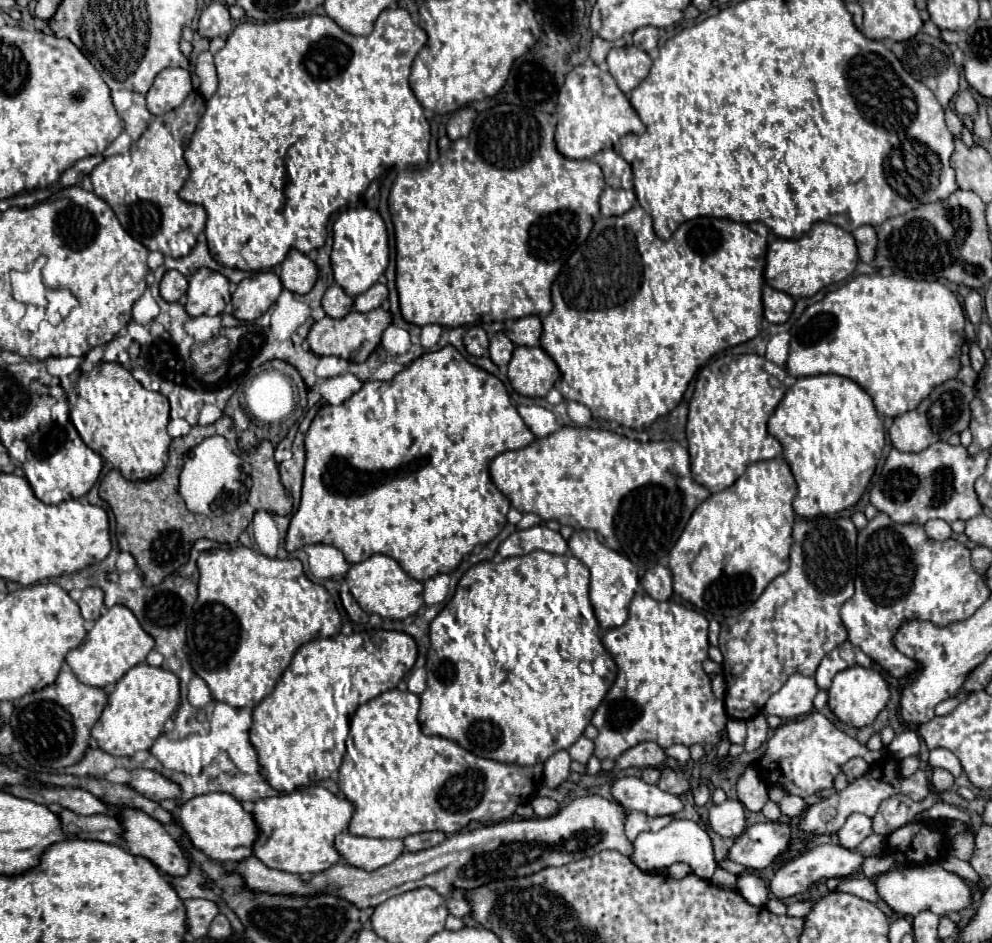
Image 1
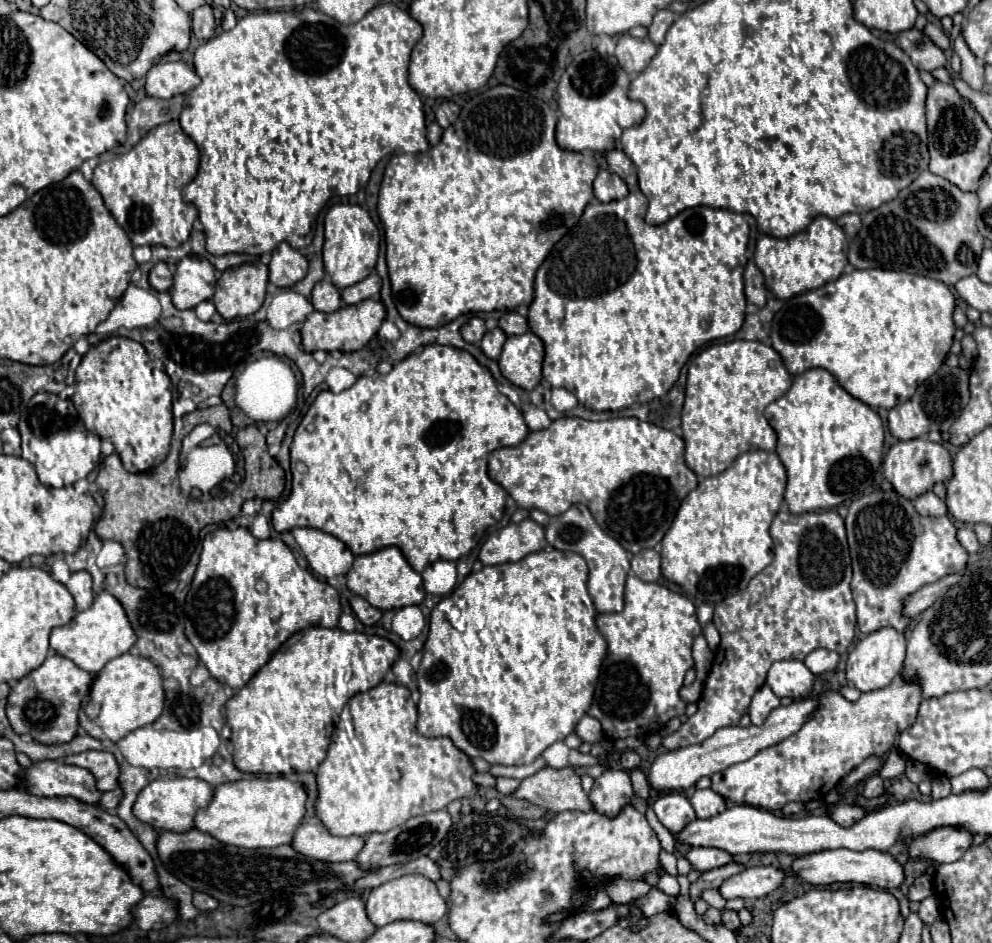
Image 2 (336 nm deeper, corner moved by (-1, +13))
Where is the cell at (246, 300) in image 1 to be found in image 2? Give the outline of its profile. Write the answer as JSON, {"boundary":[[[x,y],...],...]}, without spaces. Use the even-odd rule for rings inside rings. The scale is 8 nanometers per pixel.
{"boundary":[[[262,262],[228,268],[216,282],[214,304],[222,318],[232,320],[258,312],[268,286],[268,266]]]}

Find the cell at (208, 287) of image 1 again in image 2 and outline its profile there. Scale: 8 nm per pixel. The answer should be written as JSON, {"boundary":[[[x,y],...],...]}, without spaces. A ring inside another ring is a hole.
{"boundary":[[[186,256],[178,262],[174,272],[172,302],[178,310],[194,308],[210,300],[216,290],[216,268],[200,256]]]}

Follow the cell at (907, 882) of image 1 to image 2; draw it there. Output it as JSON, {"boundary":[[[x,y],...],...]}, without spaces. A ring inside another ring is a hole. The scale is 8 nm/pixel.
{"boundary":[[[836,848],[828,852],[816,852],[804,858],[798,858],[792,868],[798,872],[798,876],[814,886],[828,886],[834,882],[856,882],[856,884],[868,884],[882,890],[894,890],[904,882],[904,868],[896,862],[896,858],[888,852],[880,850],[864,850],[864,852],[852,852],[848,848]]]}

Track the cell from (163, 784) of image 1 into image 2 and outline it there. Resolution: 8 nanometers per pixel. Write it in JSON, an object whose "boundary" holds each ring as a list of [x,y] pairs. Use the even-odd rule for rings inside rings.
{"boundary":[[[88,750],[88,752],[68,756],[68,758],[64,758],[64,762],[90,770],[96,776],[98,788],[102,792],[108,792],[108,790],[114,790],[120,786],[120,780],[118,780],[120,778],[120,766],[118,766],[114,754],[110,754],[110,752]]]}

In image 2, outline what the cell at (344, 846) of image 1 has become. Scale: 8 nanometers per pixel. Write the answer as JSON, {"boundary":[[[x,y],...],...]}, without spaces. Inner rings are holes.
{"boundary":[[[307,800],[303,821],[308,824],[302,824],[296,830],[292,846],[304,856],[312,856],[314,860],[324,862],[346,862],[356,860],[360,848],[364,846],[362,836],[332,836],[315,814],[314,800]]]}

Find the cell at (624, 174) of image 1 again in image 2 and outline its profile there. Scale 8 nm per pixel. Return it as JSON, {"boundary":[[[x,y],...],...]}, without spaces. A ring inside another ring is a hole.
{"boundary":[[[614,148],[614,150],[606,152],[606,162],[608,162],[608,168],[612,172],[616,172],[629,187],[637,185],[636,168],[622,150]]]}

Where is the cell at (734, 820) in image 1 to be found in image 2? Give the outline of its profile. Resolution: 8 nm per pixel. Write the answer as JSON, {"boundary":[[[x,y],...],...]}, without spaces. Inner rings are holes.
{"boundary":[[[712,788],[706,790],[696,790],[694,796],[690,798],[692,808],[696,810],[696,818],[712,818],[720,812],[726,810],[726,800]]]}

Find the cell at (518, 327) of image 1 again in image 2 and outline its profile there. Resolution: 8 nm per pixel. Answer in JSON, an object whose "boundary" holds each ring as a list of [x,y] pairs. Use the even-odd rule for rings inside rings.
{"boundary":[[[506,312],[500,320],[498,326],[510,336],[510,334],[524,334],[528,332],[528,320],[524,316],[520,316],[518,312]]]}

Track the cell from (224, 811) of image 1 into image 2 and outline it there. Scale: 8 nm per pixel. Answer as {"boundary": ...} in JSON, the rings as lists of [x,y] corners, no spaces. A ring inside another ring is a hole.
{"boundary":[[[158,778],[154,782],[150,782],[138,796],[136,804],[134,804],[134,814],[154,826],[156,830],[170,830],[170,832],[190,832],[194,828],[192,820],[196,816],[196,812],[200,808],[204,808],[204,804],[212,802],[212,792],[214,786],[210,786],[208,782],[200,780],[200,778]]]}

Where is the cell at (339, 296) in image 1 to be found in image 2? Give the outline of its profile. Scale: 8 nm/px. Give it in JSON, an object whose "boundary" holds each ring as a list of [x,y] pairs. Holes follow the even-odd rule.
{"boundary":[[[318,282],[312,290],[312,304],[320,312],[336,312],[342,306],[340,290],[332,282]]]}

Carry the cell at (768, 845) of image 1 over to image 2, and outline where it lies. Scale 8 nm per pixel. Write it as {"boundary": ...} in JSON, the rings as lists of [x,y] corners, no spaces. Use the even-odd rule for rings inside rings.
{"boundary":[[[692,848],[688,852],[688,860],[692,862],[694,870],[706,872],[706,870],[730,864],[734,860],[734,856],[728,852],[720,852],[718,848]]]}

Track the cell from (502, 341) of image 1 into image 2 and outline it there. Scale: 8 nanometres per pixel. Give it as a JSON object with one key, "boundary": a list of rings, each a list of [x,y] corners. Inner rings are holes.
{"boundary":[[[494,328],[494,330],[488,330],[482,338],[482,352],[488,356],[488,358],[498,358],[500,352],[502,352],[502,346],[506,342],[506,334],[502,328]]]}

